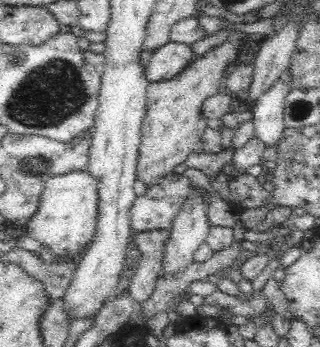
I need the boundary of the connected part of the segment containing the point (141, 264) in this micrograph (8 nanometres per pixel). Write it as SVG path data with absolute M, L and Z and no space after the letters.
M170 229L154 230L132 235L131 244L138 249L139 260L134 275L129 284L130 295L136 303L144 303L154 291L156 280L160 273L160 259L164 241L168 239Z

